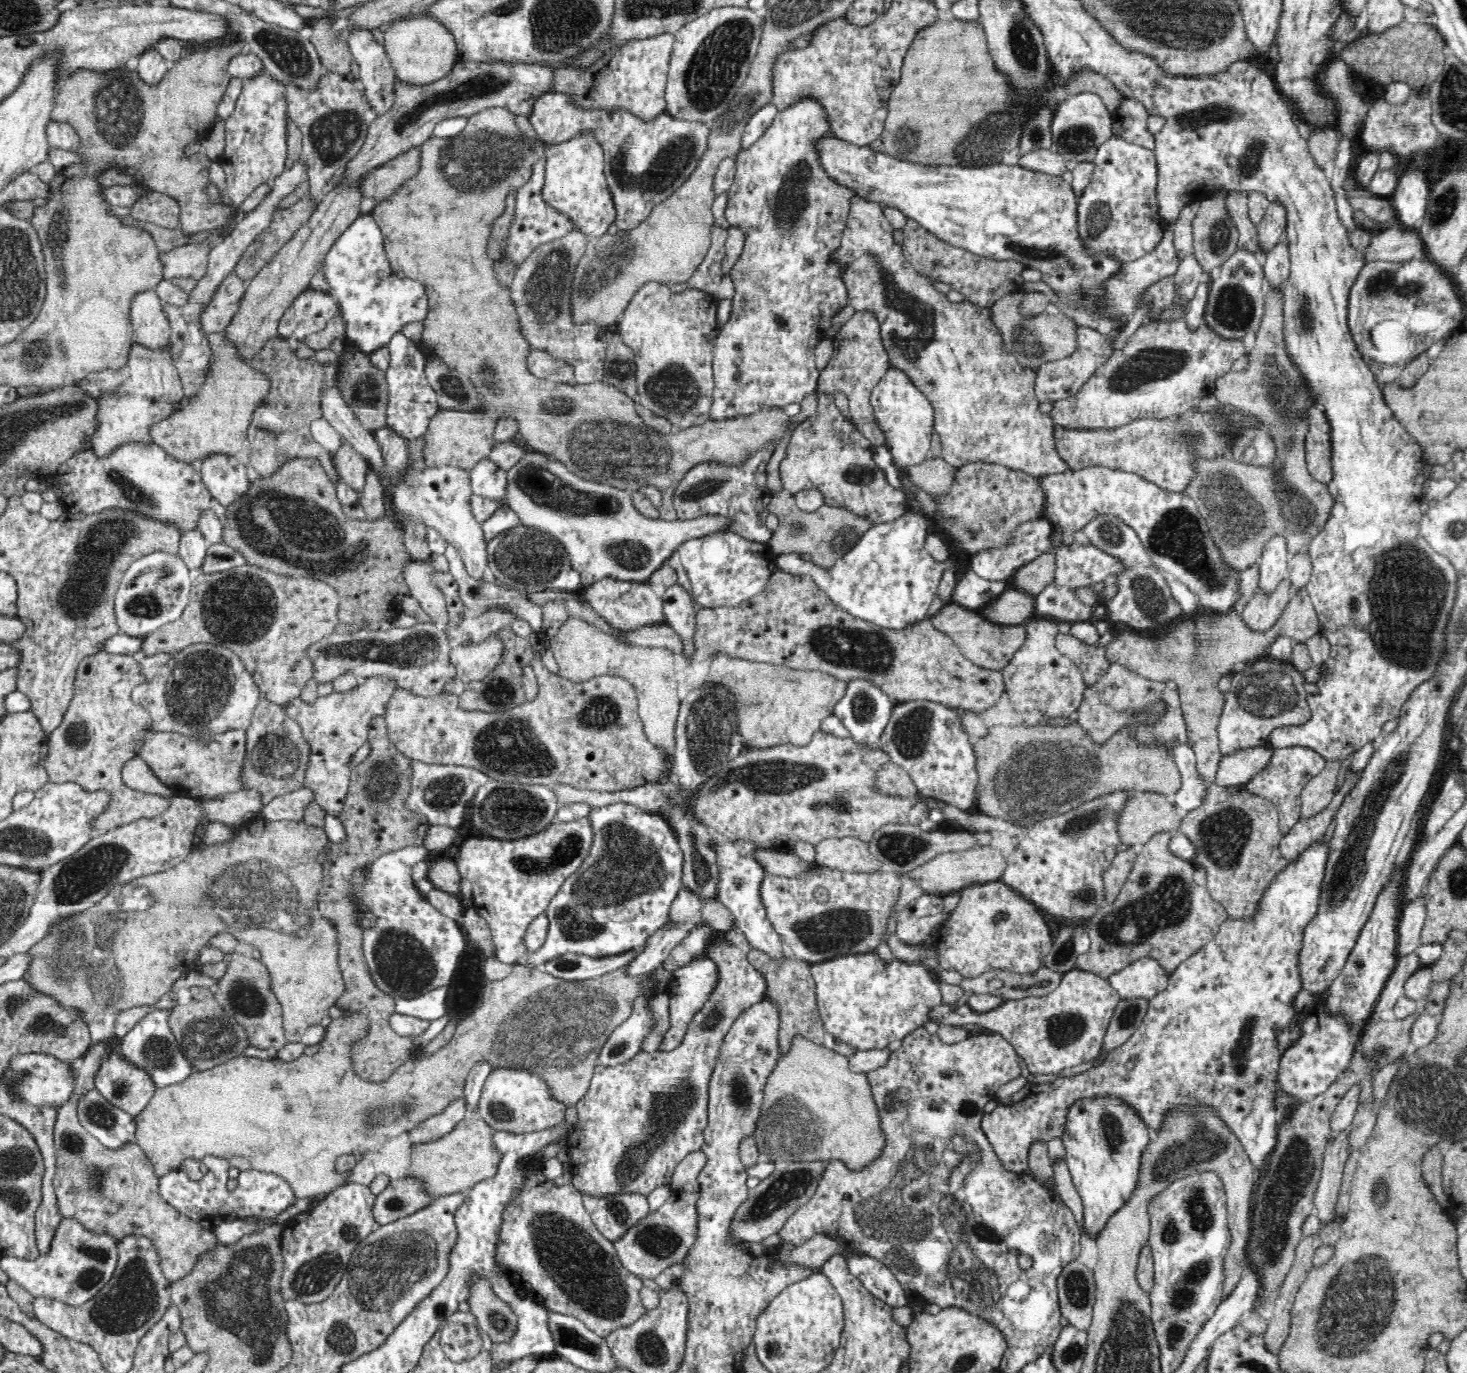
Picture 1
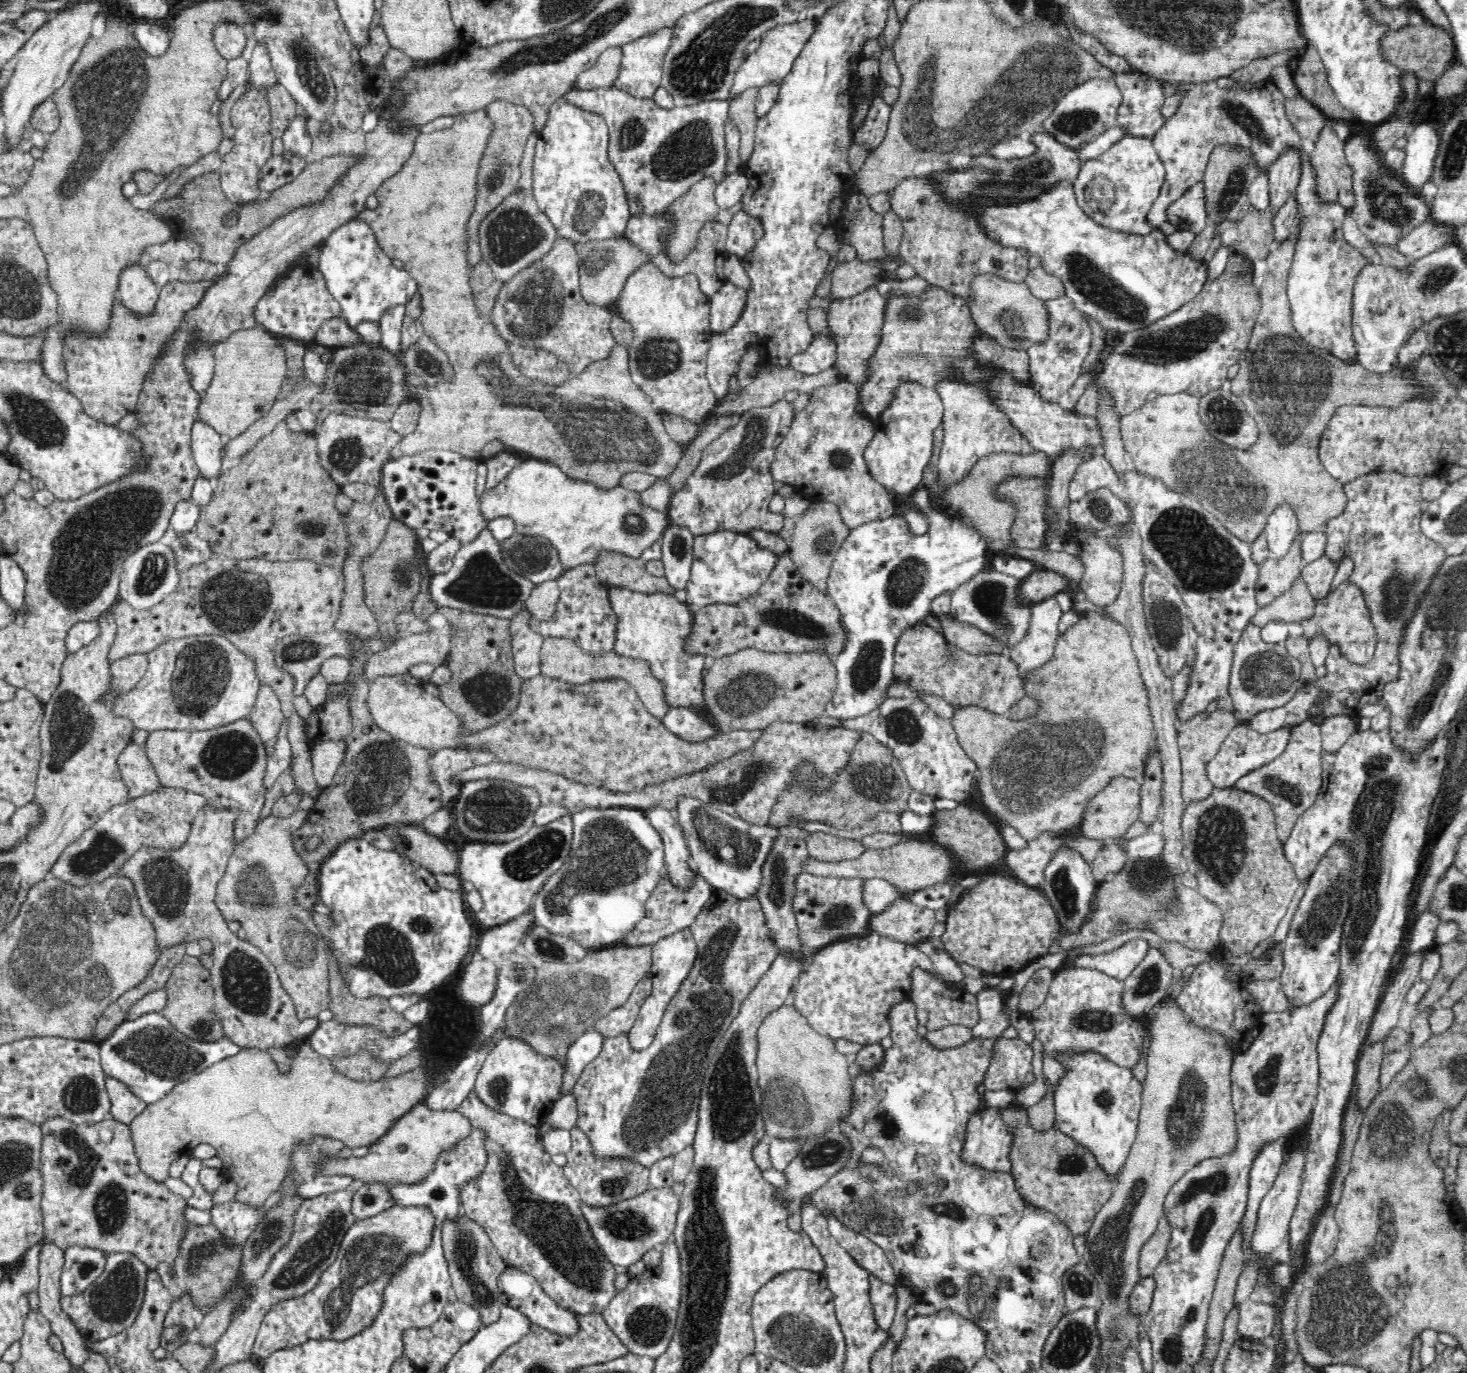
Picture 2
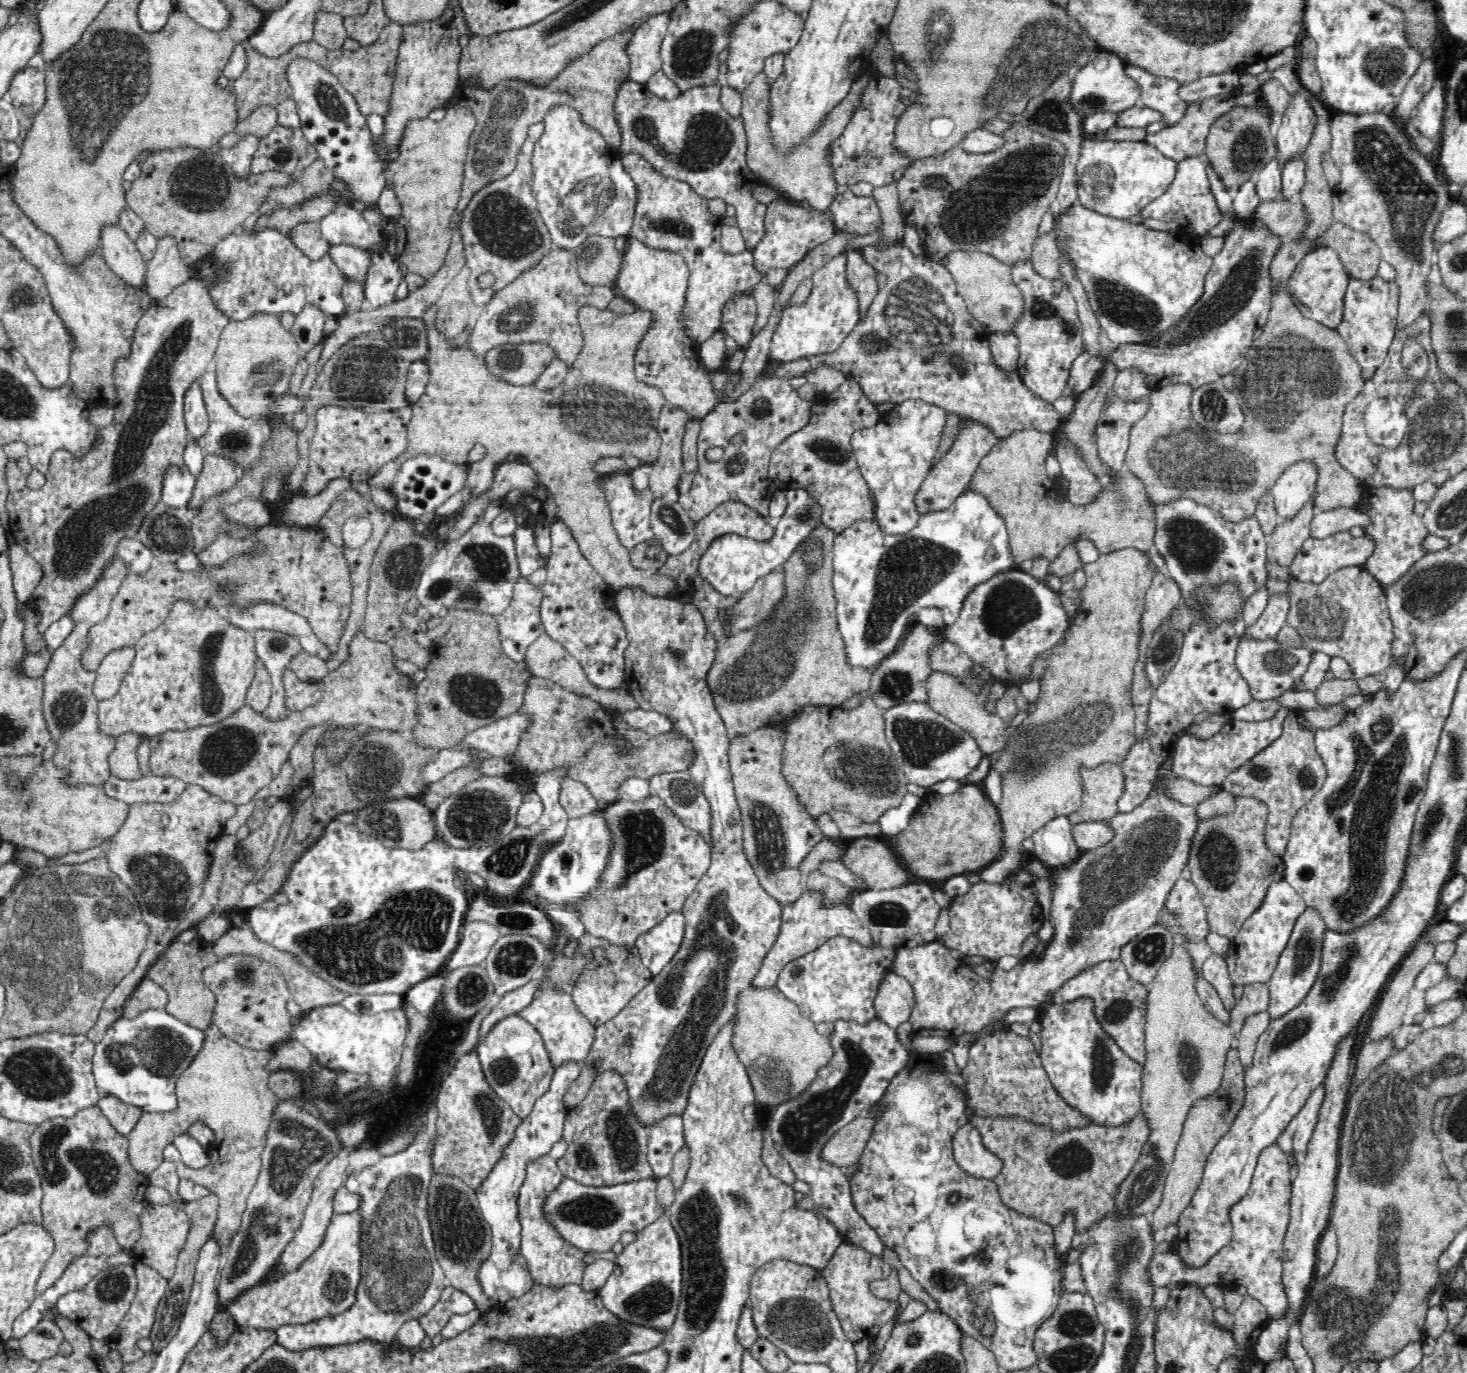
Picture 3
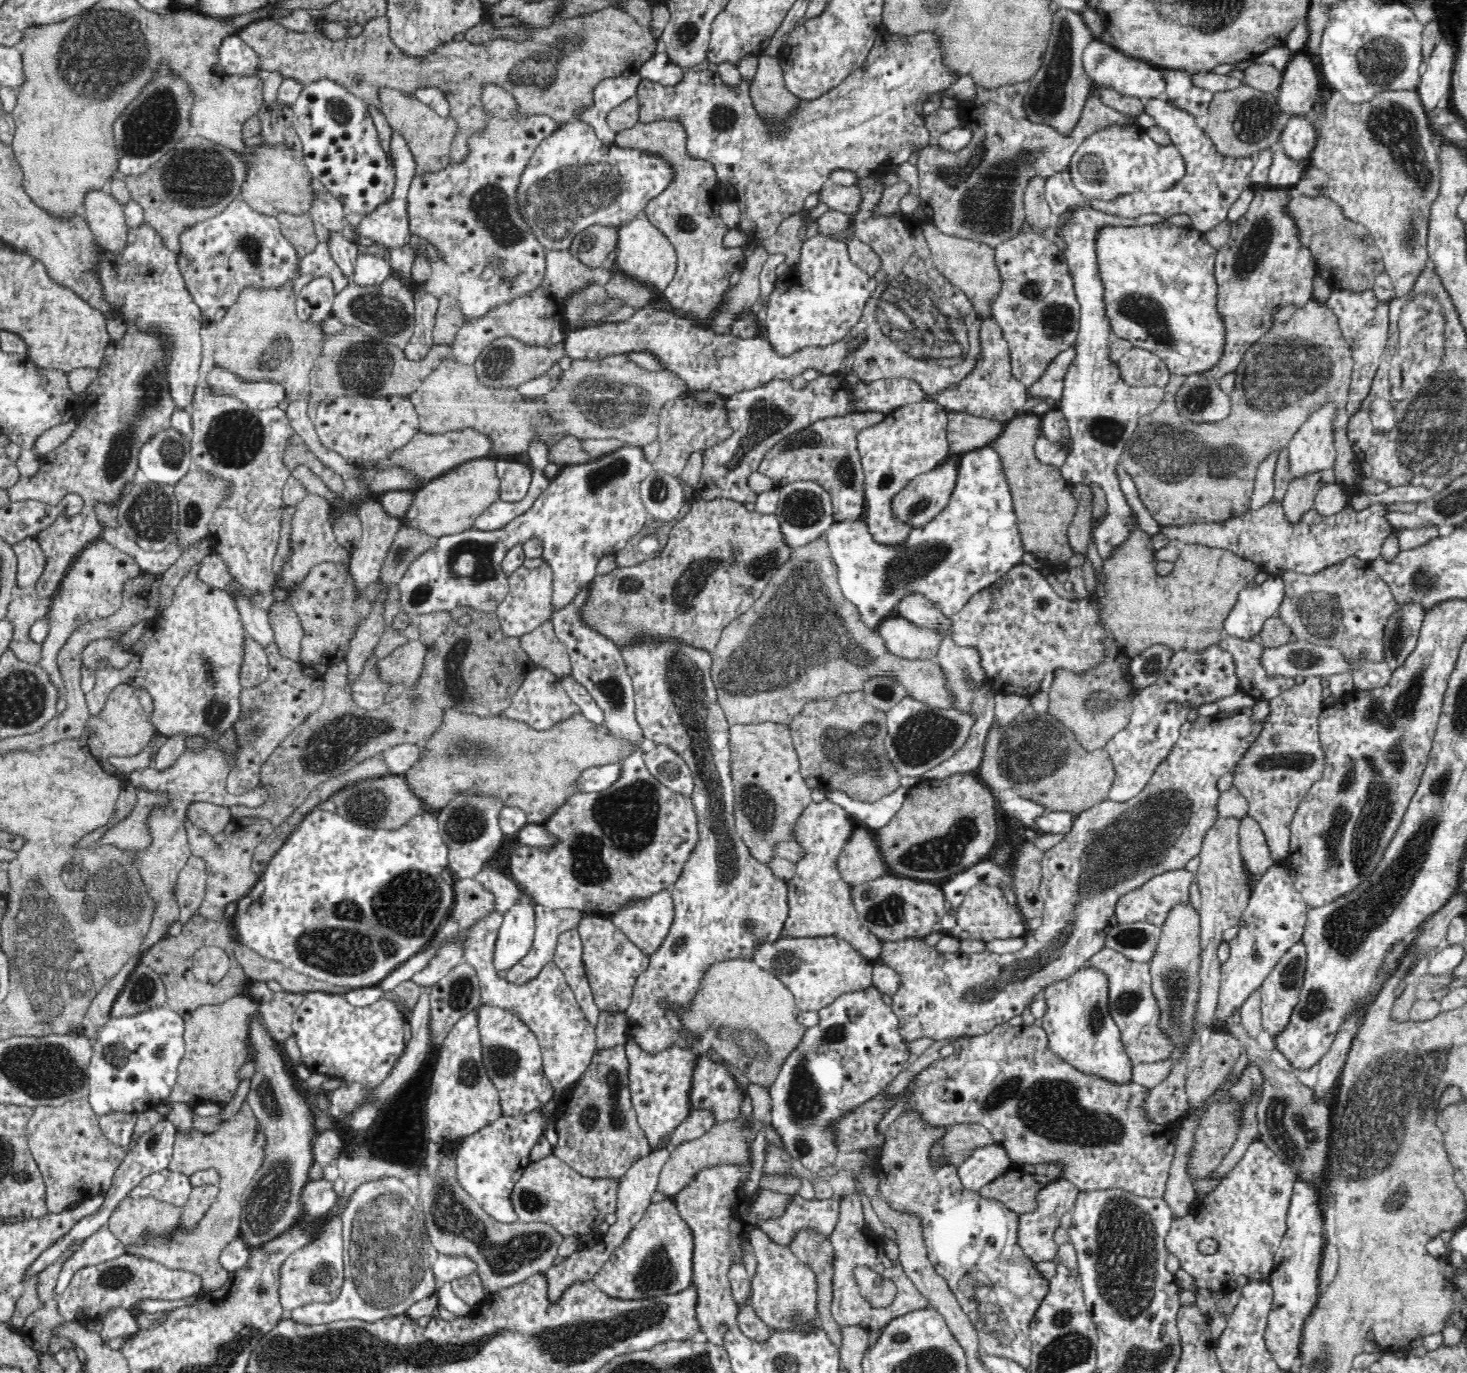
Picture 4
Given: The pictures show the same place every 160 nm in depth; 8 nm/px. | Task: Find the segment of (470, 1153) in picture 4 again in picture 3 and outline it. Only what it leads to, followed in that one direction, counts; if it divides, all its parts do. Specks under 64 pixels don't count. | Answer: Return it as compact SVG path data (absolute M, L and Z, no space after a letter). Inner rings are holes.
M574 1062L557 1068L549 1090L536 1100L532 1112L521 1119L520 1124L516 1124L514 1138L504 1148L502 1158L494 1164L494 1168L490 1168L488 1178L482 1180L484 1186L478 1190L482 1216L492 1226L492 1236L494 1236L492 1254L480 1268L480 1284L485 1296L490 1297L494 1303L522 1296L534 1284L524 1262L518 1256L521 1249L520 1222L518 1222L518 1206L516 1206L518 1188L524 1182L528 1162L547 1156L550 1148L558 1140L562 1140L564 1118L568 1111L563 1103L564 1094L572 1084L572 1080L578 1078L581 1068L582 1066L577 1066Z

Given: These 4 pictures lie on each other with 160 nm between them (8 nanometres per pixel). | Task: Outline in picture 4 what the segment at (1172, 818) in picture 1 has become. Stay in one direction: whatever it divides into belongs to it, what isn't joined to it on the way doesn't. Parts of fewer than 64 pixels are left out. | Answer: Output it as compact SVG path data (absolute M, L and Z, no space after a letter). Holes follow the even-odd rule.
M1036 715L1033 721L1026 719L1018 718L1006 732L998 730L996 724L987 732L979 768L980 778L991 790L1015 791L1048 811L1078 815L1109 799L1115 769L1106 747L1086 749L1072 728L1051 715Z

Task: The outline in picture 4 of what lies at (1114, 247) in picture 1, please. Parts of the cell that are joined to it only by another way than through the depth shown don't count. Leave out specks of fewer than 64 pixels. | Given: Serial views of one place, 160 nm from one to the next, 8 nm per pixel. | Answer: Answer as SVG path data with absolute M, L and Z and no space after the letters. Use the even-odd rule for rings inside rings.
M1108 123L1079 142L1069 162L1068 171L1074 186L1087 202L1092 197L1111 199L1118 193L1165 191L1185 175L1185 157L1173 144L1158 144L1140 125Z

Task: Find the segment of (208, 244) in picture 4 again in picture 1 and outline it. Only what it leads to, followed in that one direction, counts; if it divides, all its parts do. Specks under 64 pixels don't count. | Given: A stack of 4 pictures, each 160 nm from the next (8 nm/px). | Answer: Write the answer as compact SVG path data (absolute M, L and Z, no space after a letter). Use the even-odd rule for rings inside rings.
M306 288L295 298L294 302L288 306L286 313L279 321L277 329L278 336L292 342L305 340L312 334L320 333L326 329L327 323L340 311L337 302L330 296L318 289Z

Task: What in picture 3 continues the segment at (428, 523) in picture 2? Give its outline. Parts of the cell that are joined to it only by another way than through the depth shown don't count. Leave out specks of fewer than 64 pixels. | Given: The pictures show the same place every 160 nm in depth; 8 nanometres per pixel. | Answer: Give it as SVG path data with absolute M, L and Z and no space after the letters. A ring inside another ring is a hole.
M424 455L408 457L398 469L391 493L397 499L398 512L408 518L416 520L422 516L432 516L436 508L442 506L452 494L464 488L468 478L468 463L456 464L438 455Z

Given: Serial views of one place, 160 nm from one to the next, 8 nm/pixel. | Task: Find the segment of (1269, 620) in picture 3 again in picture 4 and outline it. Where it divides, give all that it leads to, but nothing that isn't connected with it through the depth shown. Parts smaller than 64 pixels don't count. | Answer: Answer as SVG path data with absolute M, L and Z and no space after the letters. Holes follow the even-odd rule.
M1281 577L1278 584L1266 586L1244 585L1235 596L1235 604L1227 612L1223 630L1234 638L1256 640L1264 622L1277 616L1282 604L1284 586Z

